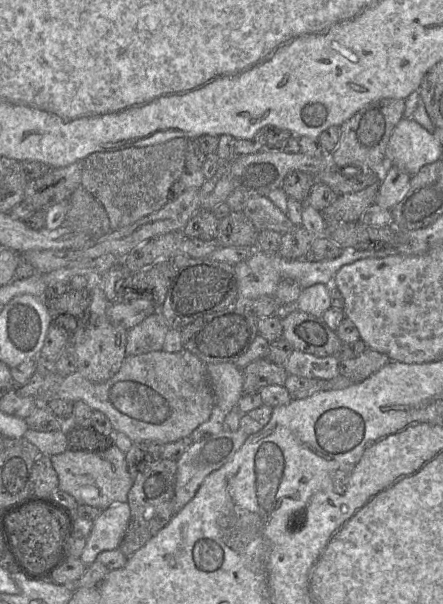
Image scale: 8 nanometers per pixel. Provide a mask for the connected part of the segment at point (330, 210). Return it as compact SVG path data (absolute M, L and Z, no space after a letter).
M379 182L349 194L338 195L337 199L321 213L327 221L356 222L373 203L379 190Z

